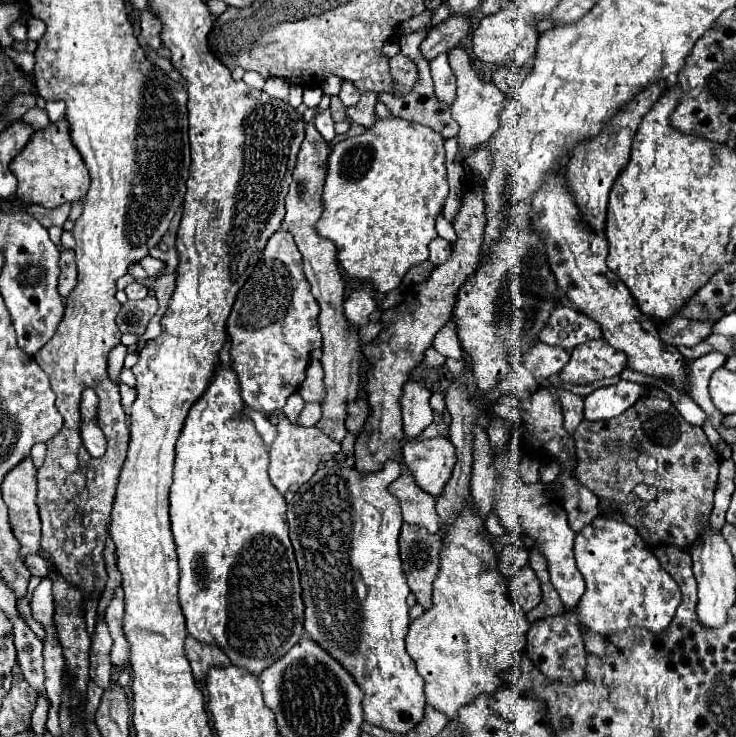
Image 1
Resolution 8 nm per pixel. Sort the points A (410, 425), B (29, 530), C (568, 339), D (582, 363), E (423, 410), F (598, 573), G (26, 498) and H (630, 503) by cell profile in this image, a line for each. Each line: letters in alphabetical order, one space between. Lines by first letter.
A E
B G
C
D
F
H

